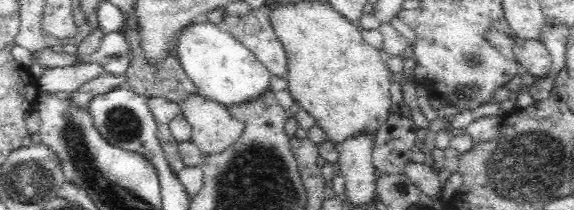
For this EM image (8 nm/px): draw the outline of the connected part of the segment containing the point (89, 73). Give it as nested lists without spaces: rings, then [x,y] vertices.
[[[85,64],[82,68],[65,69],[54,67],[47,69],[38,80],[40,90],[59,92],[60,94],[75,94],[85,84],[95,80],[103,72],[98,64]]]

